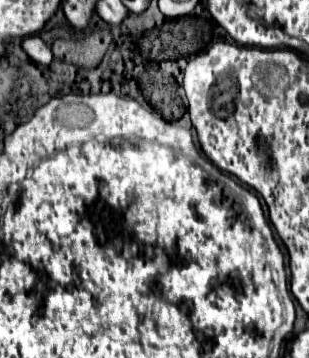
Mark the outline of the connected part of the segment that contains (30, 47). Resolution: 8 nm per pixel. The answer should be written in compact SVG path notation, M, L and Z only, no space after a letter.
M30 35L26 39L22 39L22 49L28 53L30 59L34 59L36 63L42 63L42 65L50 65L52 61L52 51L50 47L38 37L38 35Z

